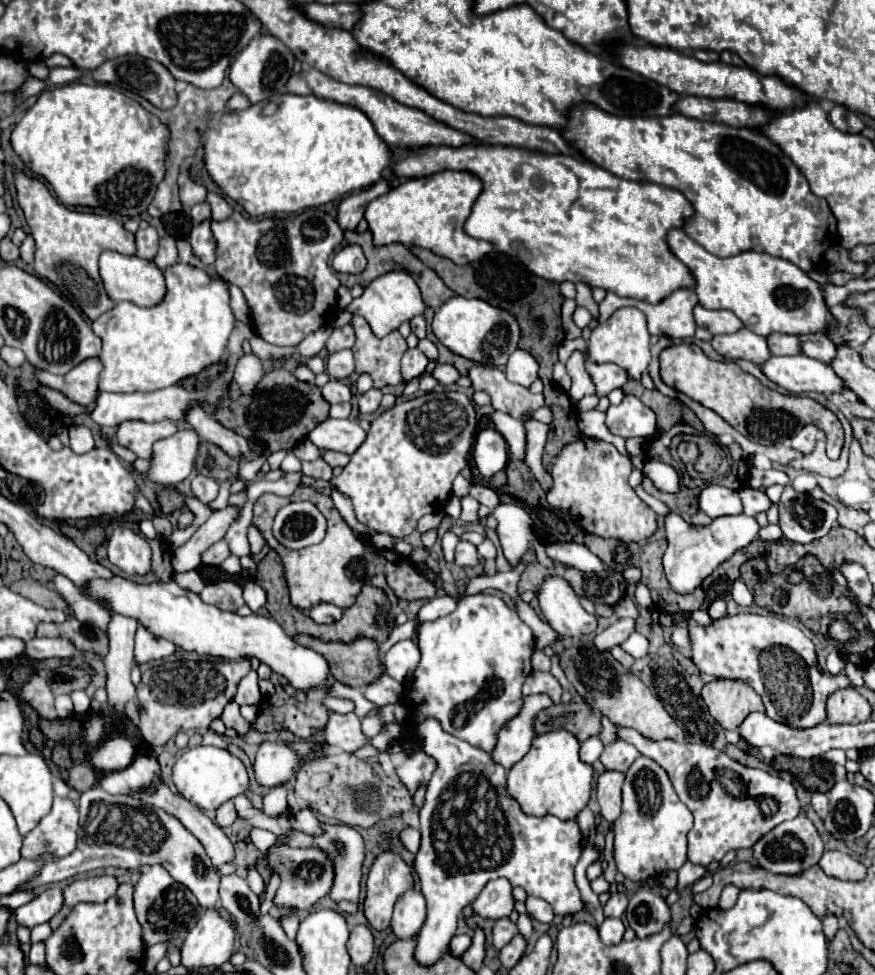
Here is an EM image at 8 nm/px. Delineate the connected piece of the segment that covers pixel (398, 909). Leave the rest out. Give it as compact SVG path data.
M412 888L394 906L392 932L398 940L410 940L420 932L424 922L426 922L426 900L420 892Z

